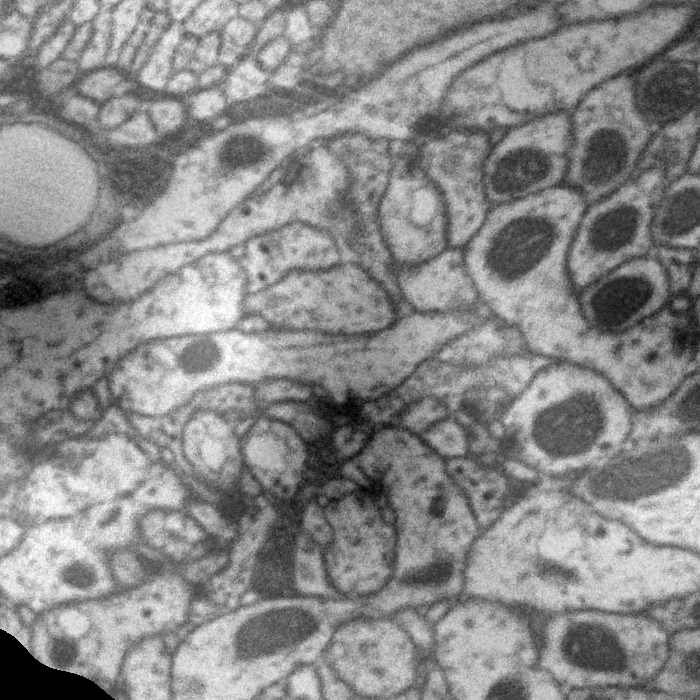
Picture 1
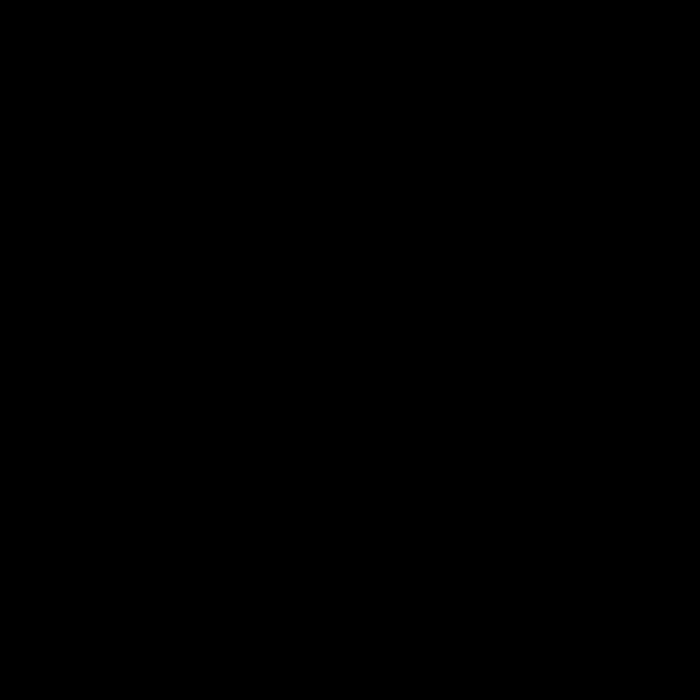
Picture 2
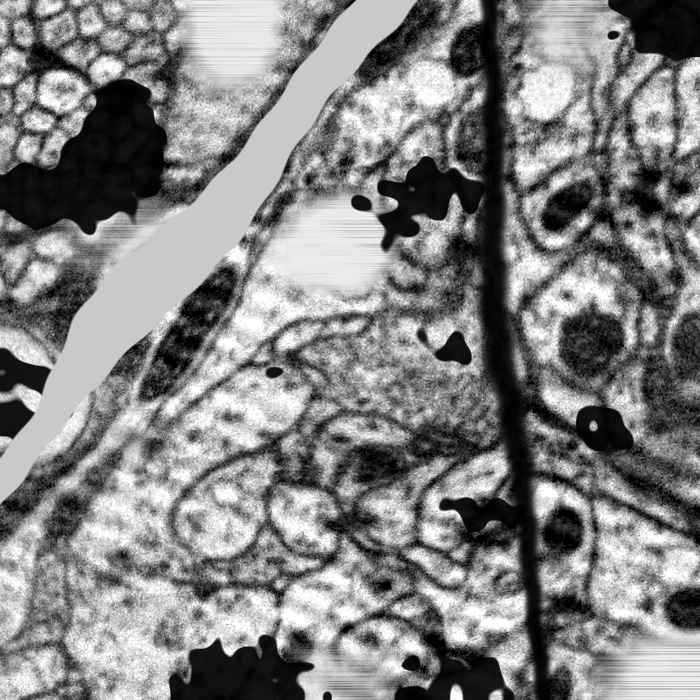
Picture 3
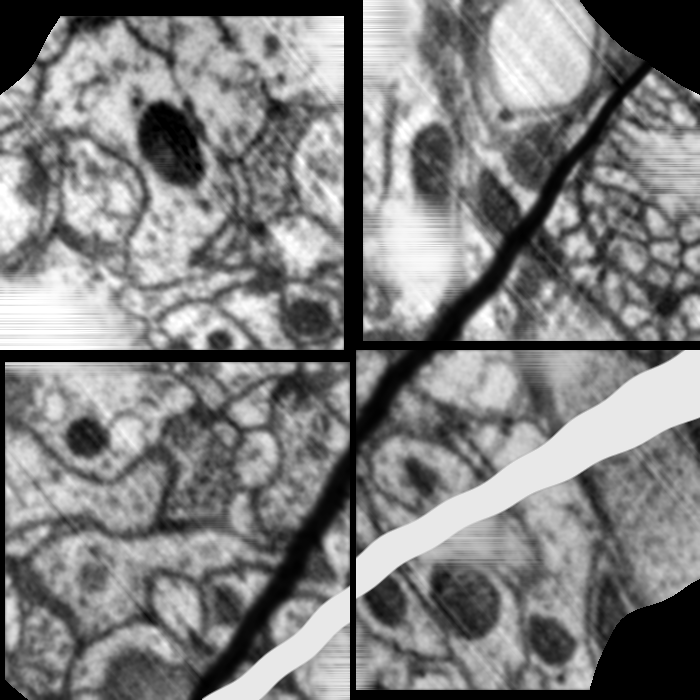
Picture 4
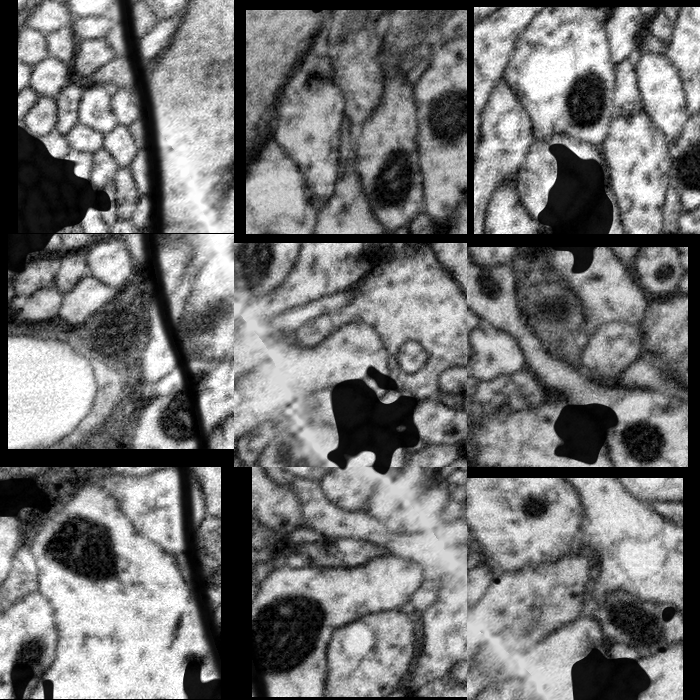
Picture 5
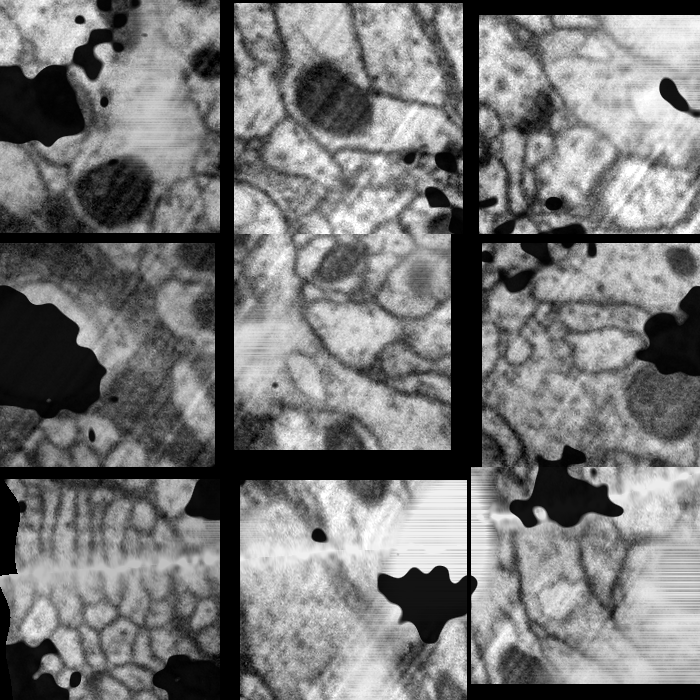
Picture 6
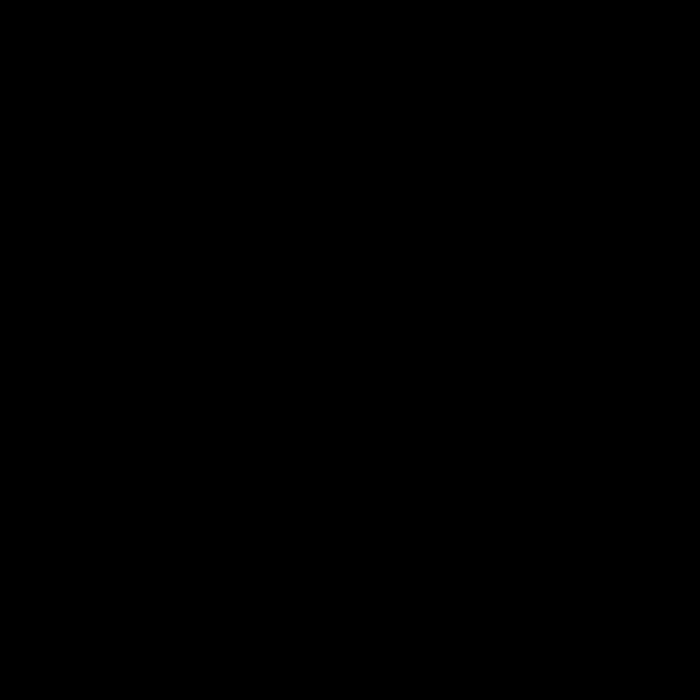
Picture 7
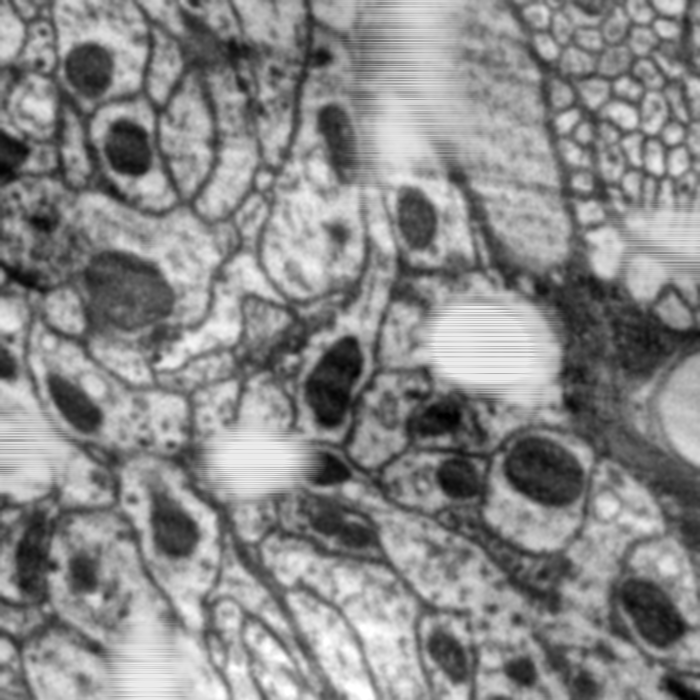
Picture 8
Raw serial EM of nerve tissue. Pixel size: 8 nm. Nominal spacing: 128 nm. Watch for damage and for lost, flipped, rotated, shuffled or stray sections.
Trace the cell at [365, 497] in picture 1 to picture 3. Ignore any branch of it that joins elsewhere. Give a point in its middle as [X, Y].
[474, 617]

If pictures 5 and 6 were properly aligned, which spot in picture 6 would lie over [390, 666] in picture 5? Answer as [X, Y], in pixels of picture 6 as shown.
[420, 47]

